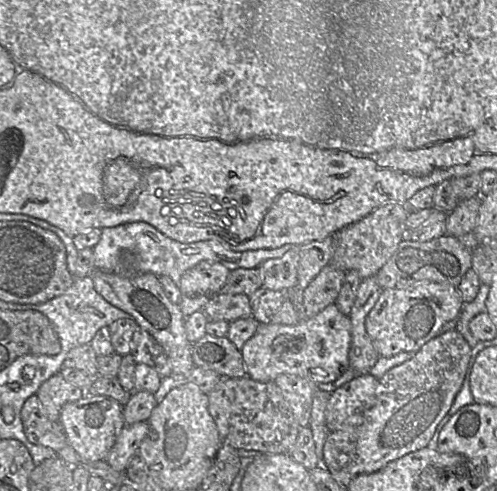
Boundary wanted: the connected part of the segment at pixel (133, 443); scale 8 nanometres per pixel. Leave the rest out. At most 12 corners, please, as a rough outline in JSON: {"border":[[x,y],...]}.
{"border":[[148,421],[125,425],[107,458],[125,473],[147,436]]}

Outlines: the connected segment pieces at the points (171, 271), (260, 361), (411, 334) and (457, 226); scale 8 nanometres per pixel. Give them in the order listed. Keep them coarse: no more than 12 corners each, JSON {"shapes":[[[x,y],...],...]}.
{"shapes":[[[146,222],[102,229],[96,271],[178,286],[201,262],[259,267],[293,247],[235,251],[182,243]],[[336,303],[294,325],[260,324],[241,348],[260,382],[317,384],[349,368]],[[457,287],[383,289],[365,328],[382,357],[416,351],[457,320]],[[481,195],[461,200],[447,215],[446,234],[461,237],[477,223]]]}

